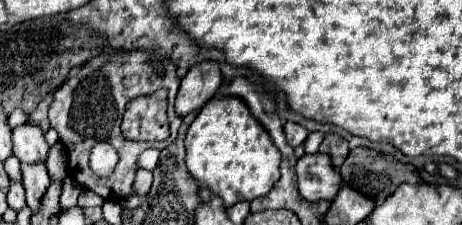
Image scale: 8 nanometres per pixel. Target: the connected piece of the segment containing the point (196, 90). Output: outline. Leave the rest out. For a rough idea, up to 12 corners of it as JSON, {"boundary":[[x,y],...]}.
{"boundary":[[215,60],[189,68],[177,92],[187,116],[215,96],[223,76]]}

